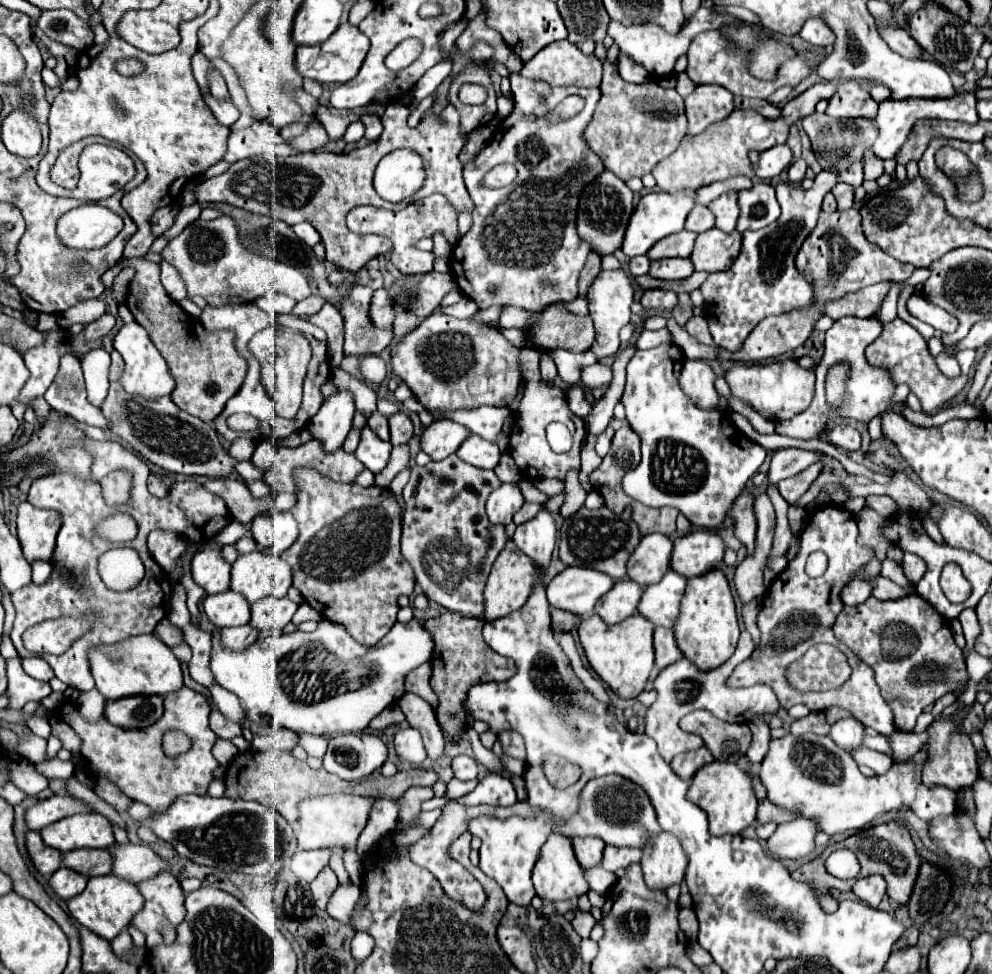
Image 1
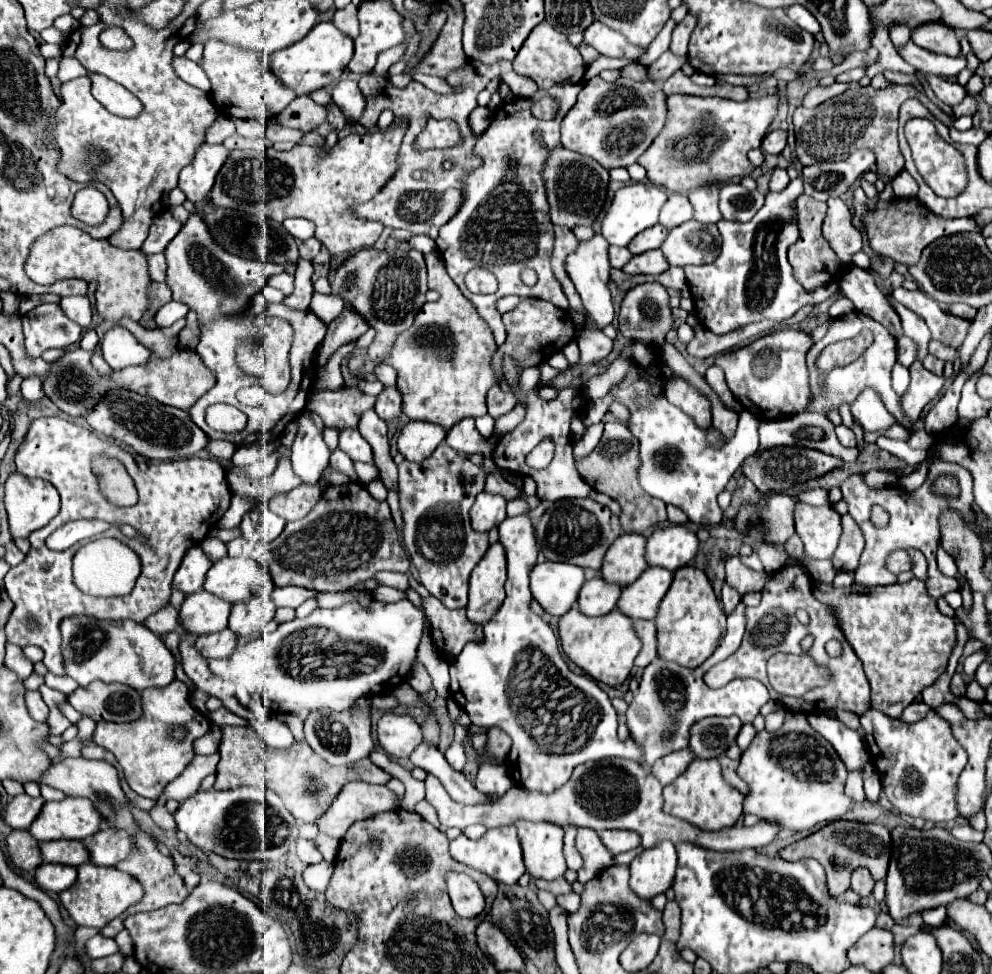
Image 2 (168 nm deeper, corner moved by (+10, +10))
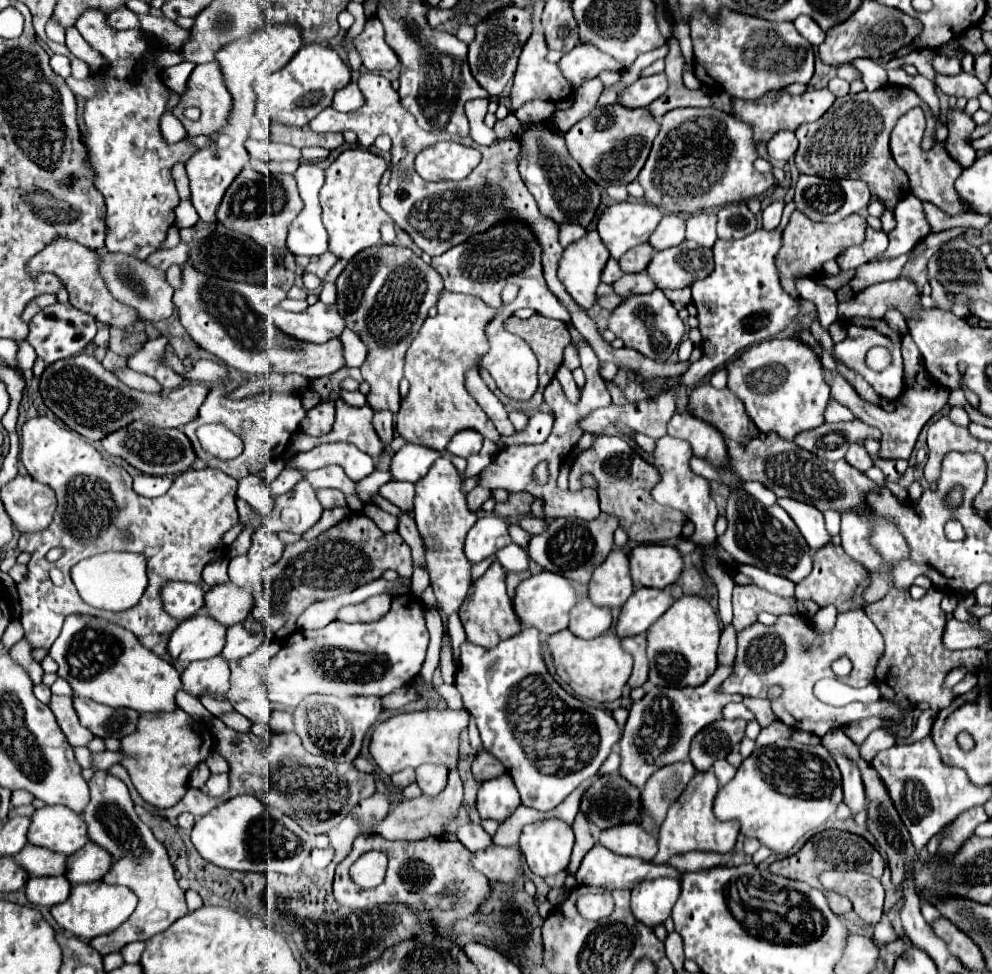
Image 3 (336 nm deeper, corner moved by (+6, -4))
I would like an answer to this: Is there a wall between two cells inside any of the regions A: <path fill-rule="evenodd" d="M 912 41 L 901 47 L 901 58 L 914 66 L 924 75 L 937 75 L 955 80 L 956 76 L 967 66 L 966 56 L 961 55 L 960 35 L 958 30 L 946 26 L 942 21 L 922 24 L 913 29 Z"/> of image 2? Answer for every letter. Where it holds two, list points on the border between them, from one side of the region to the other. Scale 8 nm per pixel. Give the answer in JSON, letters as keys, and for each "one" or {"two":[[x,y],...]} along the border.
{"A":{"two":[[912,40],[920,47],[936,53],[952,56],[960,55]]}}

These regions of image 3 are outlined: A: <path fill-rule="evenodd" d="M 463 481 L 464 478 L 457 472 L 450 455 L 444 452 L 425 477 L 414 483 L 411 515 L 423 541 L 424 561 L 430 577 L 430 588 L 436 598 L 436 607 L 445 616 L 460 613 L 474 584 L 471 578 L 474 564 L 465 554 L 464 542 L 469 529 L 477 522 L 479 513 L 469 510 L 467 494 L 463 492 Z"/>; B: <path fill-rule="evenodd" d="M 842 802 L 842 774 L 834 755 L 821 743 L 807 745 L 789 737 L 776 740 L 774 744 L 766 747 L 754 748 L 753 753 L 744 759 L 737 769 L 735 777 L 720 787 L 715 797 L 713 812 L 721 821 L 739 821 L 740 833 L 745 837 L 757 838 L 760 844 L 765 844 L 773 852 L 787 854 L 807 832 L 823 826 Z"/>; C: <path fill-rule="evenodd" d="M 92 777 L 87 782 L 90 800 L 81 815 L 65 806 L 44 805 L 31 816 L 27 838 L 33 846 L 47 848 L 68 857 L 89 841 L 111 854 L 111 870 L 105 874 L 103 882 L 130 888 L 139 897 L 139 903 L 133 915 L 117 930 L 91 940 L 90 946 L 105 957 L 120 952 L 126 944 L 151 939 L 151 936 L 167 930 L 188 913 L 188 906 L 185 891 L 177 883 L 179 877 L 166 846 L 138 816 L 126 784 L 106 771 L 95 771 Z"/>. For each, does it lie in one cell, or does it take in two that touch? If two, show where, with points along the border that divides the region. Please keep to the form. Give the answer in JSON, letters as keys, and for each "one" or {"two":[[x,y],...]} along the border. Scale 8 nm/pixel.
{"A":"one","B":"one","C":{"two":[[79,815],[86,823],[87,835],[90,840]]}}

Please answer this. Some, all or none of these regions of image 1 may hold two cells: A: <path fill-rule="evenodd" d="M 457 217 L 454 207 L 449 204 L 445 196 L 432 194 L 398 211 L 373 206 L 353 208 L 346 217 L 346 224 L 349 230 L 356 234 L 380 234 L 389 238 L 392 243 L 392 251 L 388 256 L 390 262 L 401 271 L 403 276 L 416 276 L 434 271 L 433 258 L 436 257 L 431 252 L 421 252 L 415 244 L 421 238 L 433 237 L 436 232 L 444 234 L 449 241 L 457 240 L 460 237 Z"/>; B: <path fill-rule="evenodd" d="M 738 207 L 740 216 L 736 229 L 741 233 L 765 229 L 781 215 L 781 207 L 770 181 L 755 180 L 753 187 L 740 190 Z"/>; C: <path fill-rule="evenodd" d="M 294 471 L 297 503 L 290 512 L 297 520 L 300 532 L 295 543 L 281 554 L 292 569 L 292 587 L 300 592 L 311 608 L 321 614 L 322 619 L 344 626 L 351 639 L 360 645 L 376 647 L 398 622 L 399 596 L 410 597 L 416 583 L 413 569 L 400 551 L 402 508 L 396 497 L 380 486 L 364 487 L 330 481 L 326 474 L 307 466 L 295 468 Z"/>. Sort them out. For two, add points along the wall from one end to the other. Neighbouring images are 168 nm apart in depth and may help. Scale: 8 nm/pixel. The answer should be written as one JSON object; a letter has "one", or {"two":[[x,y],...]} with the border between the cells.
{"A":"one","B":"one","C":"one"}

